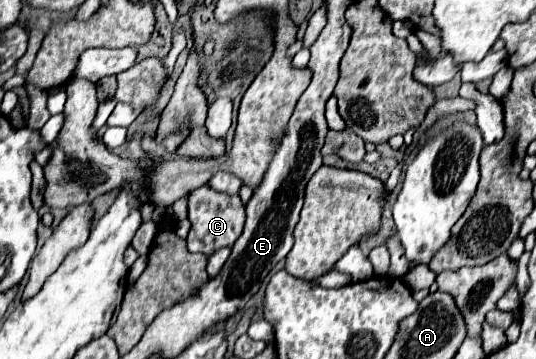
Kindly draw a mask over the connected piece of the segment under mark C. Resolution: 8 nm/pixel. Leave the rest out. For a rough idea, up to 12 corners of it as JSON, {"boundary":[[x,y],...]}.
{"boundary":[[189,193],[187,249],[231,247],[245,223],[239,195]]}

